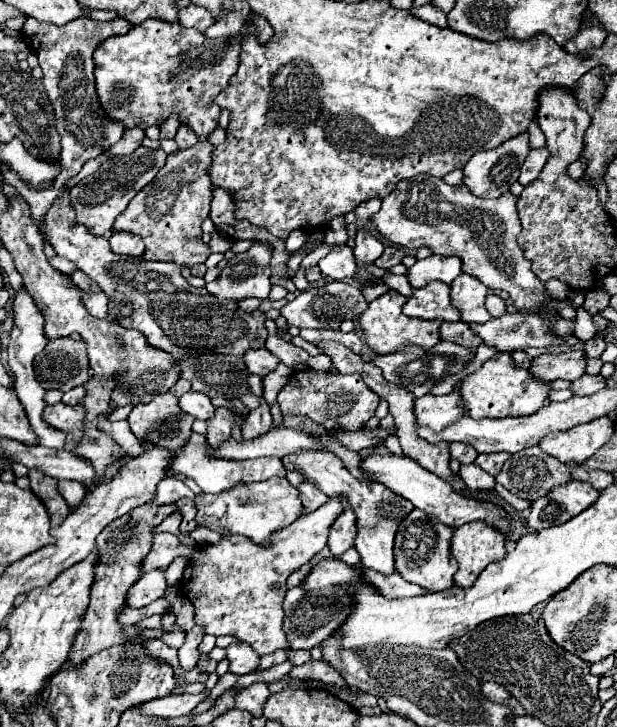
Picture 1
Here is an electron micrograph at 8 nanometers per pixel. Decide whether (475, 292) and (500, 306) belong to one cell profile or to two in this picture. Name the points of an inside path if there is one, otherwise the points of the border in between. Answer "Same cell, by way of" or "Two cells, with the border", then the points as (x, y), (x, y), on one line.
Two cells, with the border (490, 292), (486, 297), (485, 306), (489, 311), (489, 314), (491, 314), (491, 318)

